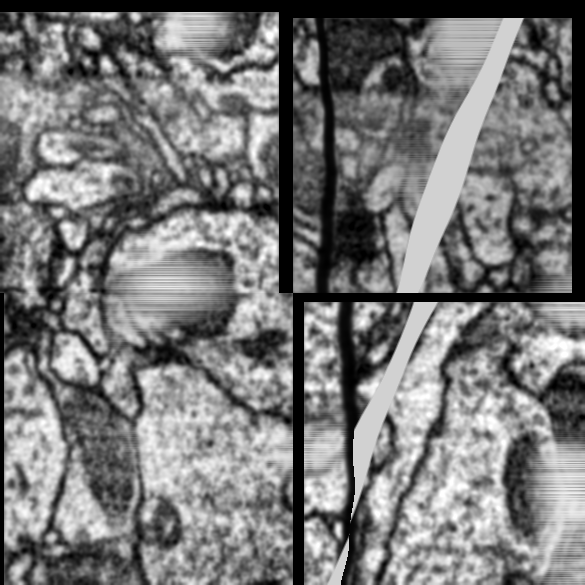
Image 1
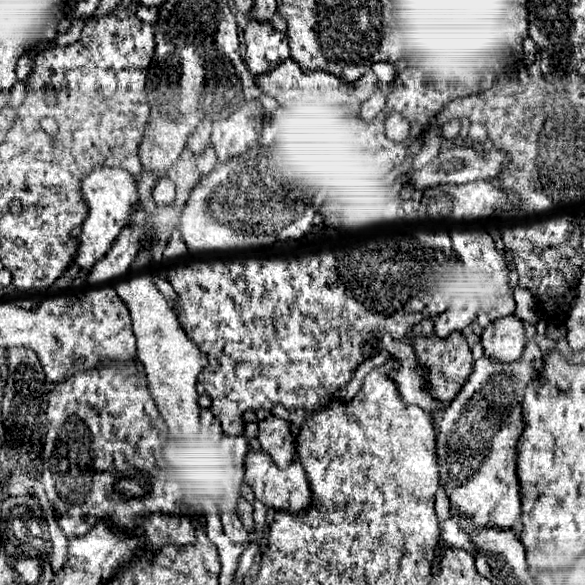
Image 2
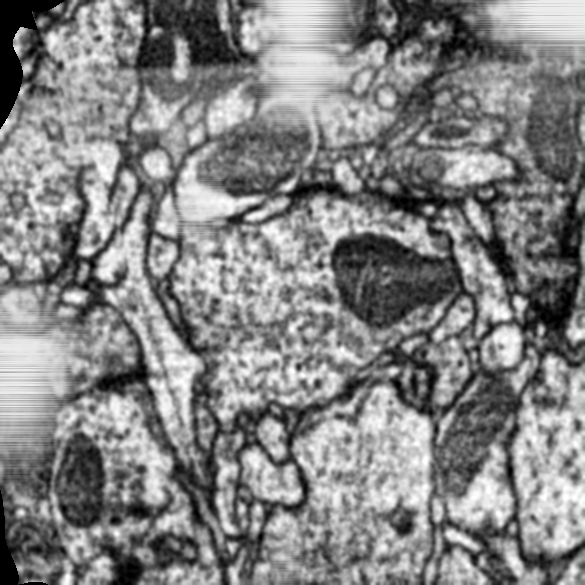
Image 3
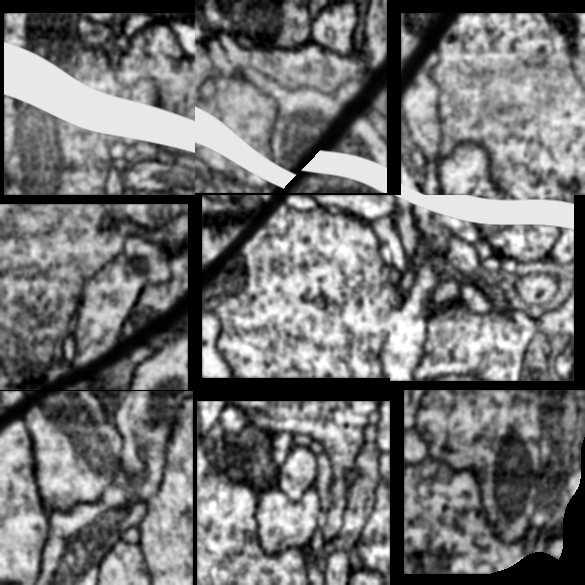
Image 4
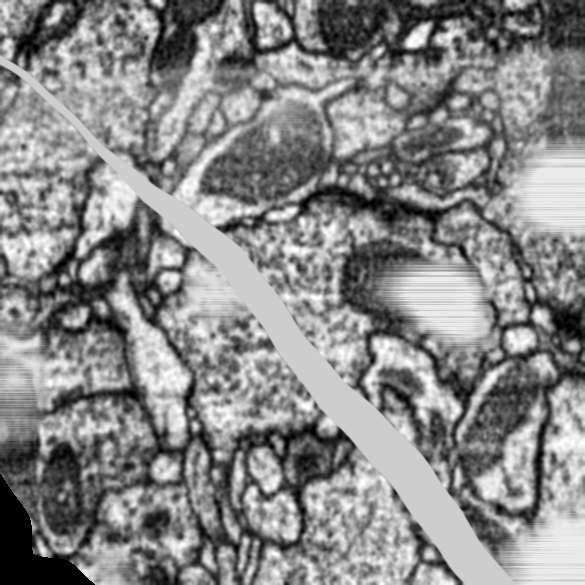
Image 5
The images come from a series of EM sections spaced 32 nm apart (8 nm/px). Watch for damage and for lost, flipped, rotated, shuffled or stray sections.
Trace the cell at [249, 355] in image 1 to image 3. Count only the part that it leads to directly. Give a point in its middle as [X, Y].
[286, 311]

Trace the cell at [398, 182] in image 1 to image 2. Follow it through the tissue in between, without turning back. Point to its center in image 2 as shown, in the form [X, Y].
[165, 193]

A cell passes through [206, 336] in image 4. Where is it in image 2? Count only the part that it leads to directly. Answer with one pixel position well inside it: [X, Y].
[411, 386]

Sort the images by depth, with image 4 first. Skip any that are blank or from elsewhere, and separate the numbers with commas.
4, 5, 2, 3, 1

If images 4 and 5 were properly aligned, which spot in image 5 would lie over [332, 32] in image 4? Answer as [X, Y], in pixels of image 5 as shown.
[275, 27]

